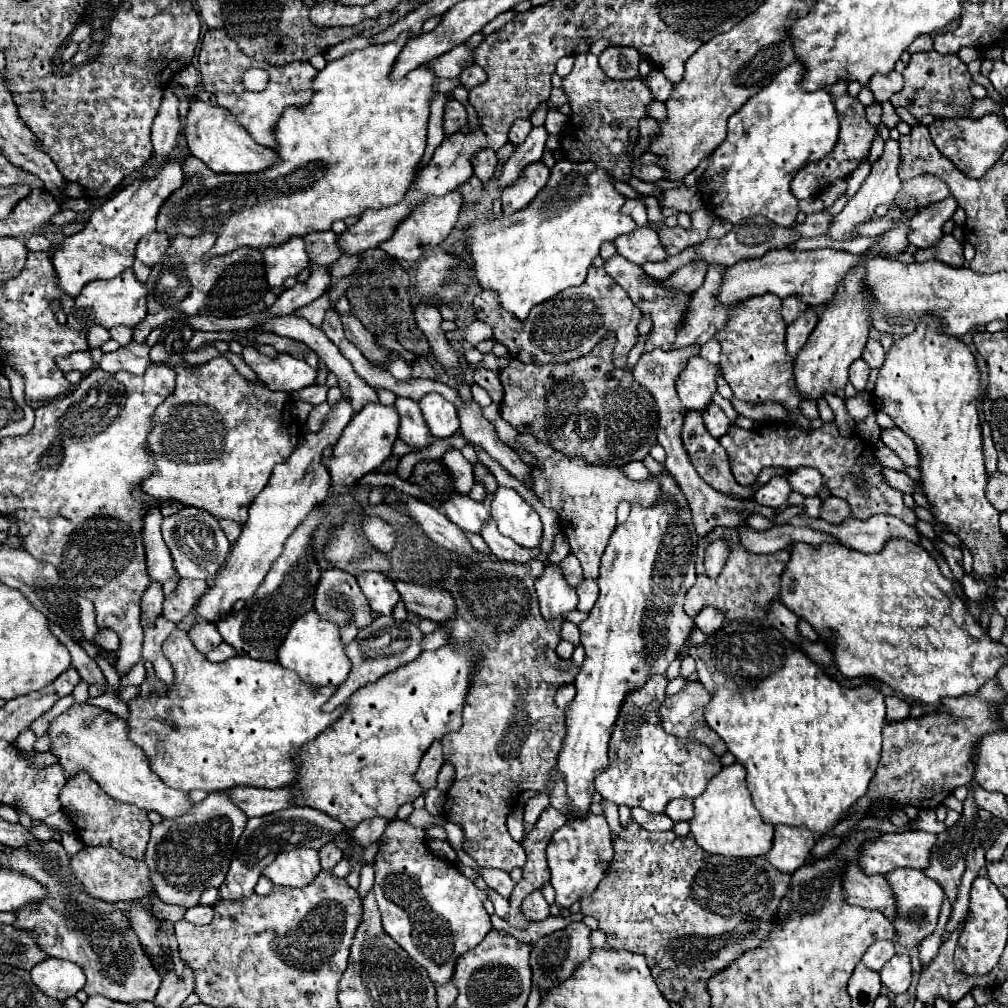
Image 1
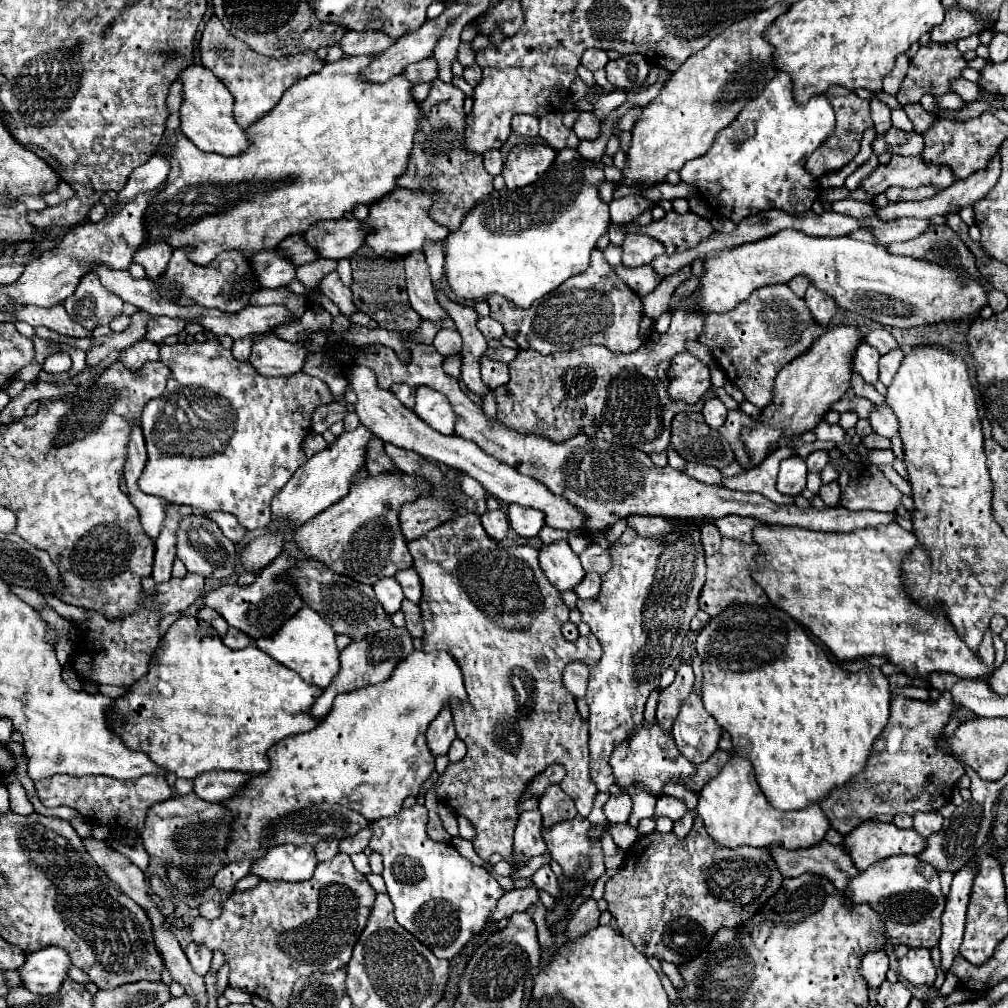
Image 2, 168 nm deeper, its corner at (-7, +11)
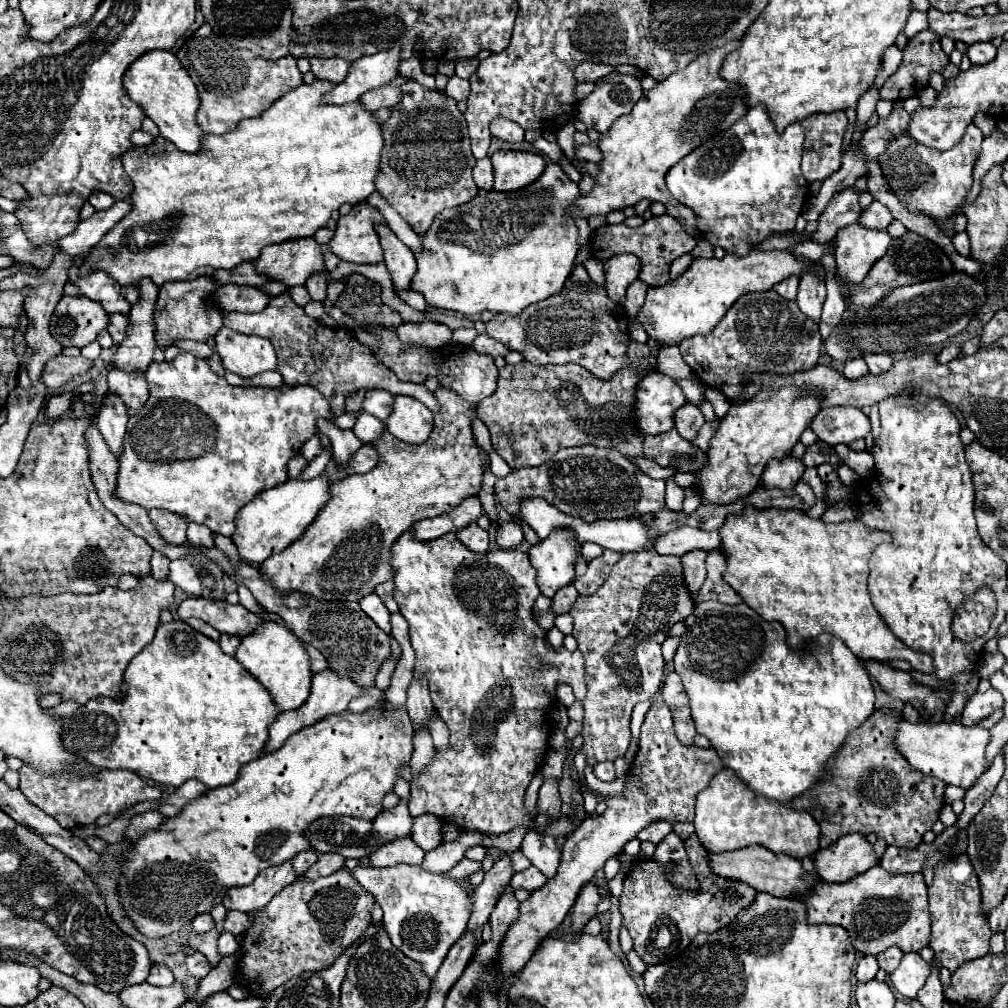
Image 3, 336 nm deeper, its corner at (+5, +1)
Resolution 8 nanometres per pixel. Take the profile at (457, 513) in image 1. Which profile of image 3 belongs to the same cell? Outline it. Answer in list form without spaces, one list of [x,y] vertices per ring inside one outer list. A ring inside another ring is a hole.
[[[363,445],[357,455],[353,455],[353,463],[339,465],[339,469],[345,475],[355,475],[355,473],[367,473],[377,465],[377,451],[371,445]]]

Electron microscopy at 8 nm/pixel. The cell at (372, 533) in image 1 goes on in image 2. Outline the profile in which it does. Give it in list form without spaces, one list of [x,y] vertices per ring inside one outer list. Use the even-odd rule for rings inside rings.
[[[429,495],[419,497],[413,503],[405,503],[399,511],[399,525],[405,541],[413,541],[451,517],[453,507],[445,501],[439,501],[435,495]]]

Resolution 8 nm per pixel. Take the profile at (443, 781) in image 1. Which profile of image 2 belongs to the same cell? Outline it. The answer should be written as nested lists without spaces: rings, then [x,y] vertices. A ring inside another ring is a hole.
[[[455,739],[455,741],[451,743],[451,749],[449,749],[449,761],[451,761],[451,763],[457,763],[457,761],[461,761],[461,759],[465,757],[465,753],[467,753],[465,743],[463,743],[461,739]]]

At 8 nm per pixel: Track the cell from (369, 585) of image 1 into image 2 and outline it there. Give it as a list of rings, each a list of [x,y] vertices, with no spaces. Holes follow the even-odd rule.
[[[383,577],[375,585],[375,595],[387,613],[395,613],[403,601],[403,589],[395,577]]]

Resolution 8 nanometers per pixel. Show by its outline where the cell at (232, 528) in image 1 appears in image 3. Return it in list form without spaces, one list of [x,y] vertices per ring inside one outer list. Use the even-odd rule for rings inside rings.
[[[189,523],[187,539],[199,547],[213,547],[213,531],[209,531],[209,527],[199,523]]]

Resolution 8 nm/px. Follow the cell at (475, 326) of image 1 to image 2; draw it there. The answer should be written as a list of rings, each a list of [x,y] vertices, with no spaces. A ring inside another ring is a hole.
[[[490,316],[480,317],[477,321],[477,328],[488,341],[491,339],[499,339],[505,333],[503,327],[501,327],[501,323],[497,323]]]

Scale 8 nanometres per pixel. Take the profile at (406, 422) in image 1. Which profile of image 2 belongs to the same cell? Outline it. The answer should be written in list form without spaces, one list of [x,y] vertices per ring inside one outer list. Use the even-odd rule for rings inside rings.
[[[393,385],[391,391],[395,393],[395,397],[397,397],[407,409],[413,409],[413,405],[415,405],[415,387],[411,387],[411,385]]]

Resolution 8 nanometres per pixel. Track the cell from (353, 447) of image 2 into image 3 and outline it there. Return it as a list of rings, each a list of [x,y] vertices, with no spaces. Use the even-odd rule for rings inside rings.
[[[319,475],[311,481],[289,479],[277,487],[271,487],[269,491],[261,491],[257,499],[249,501],[237,513],[237,531],[231,537],[241,559],[249,563],[263,563],[269,555],[281,553],[295,539],[301,537],[305,527],[309,527],[309,523],[315,519],[317,511],[327,503],[327,499],[329,479],[325,475]]]

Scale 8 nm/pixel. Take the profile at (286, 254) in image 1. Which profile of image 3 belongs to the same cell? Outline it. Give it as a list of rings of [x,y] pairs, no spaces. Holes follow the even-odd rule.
[[[221,285],[217,287],[217,307],[221,311],[241,311],[241,313],[257,313],[265,309],[269,303],[269,295],[261,293],[257,287],[239,287],[239,285]]]

